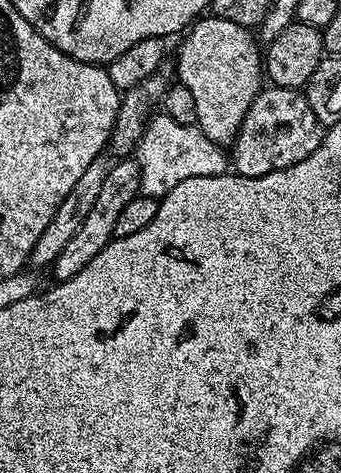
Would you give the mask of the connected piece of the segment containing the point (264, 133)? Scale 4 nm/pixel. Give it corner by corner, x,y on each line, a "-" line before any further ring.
265,86
250,105
236,138
230,144
231,166
235,174
246,177
284,171
310,157
323,141
324,132
325,128
318,121
314,109
310,109
303,90

